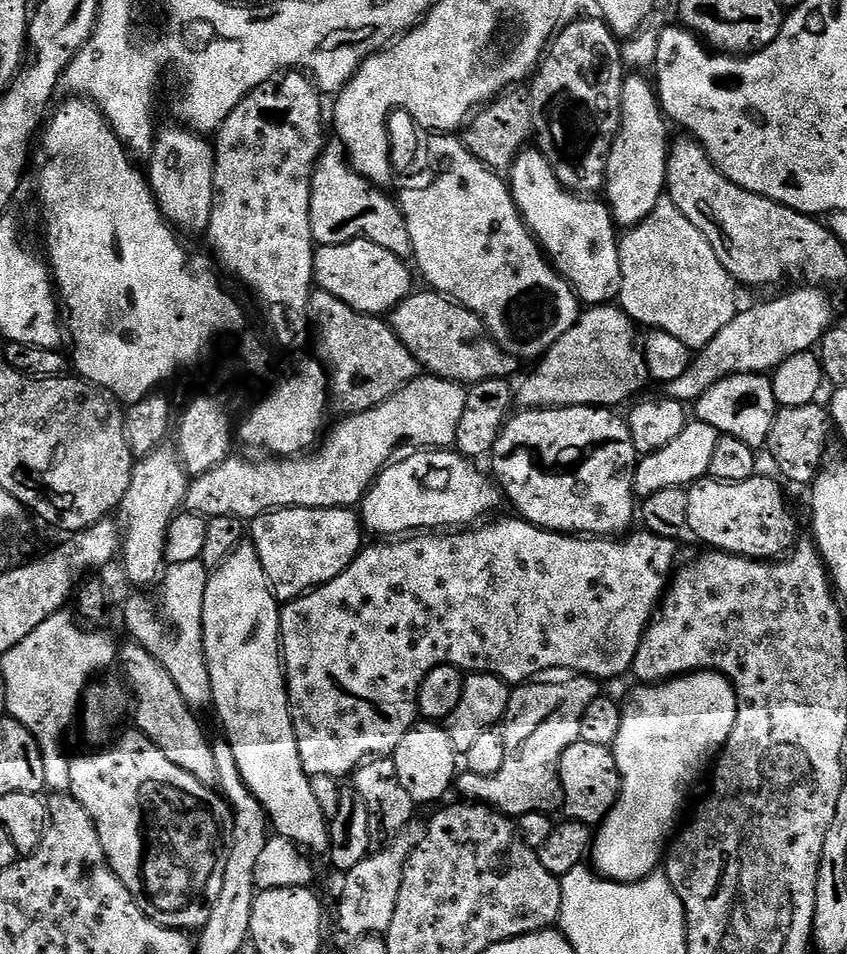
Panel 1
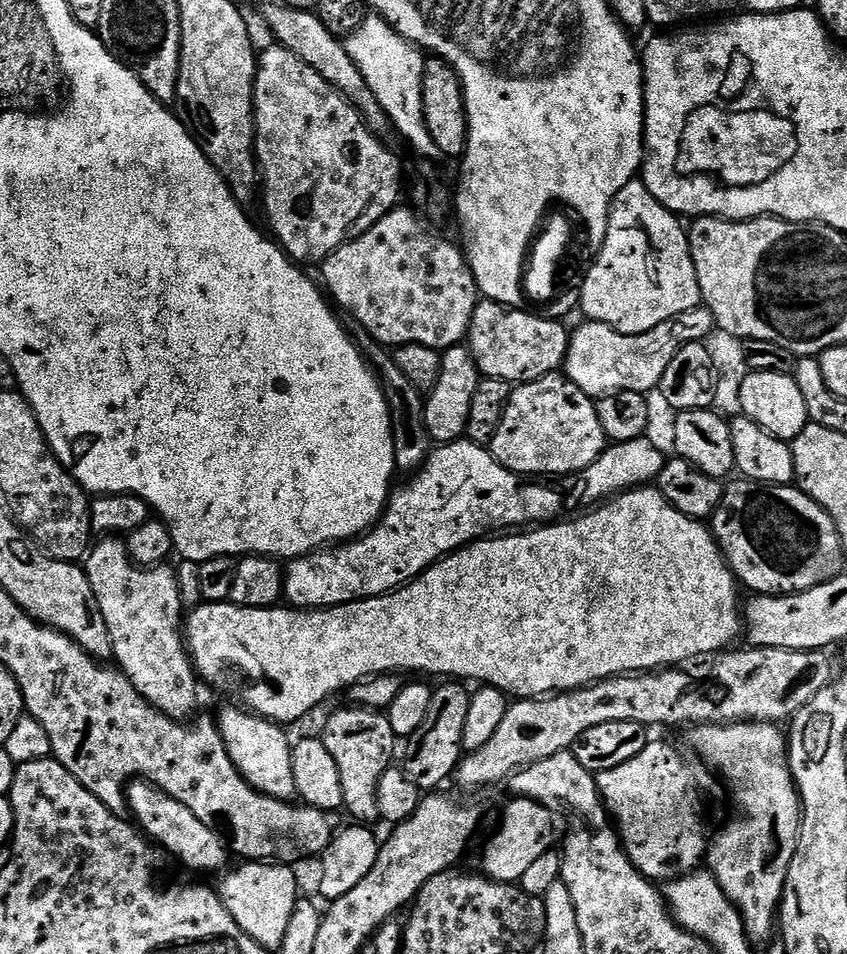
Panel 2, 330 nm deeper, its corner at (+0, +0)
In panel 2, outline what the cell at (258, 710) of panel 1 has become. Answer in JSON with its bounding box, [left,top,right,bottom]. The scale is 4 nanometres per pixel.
[218,708,296,801]

